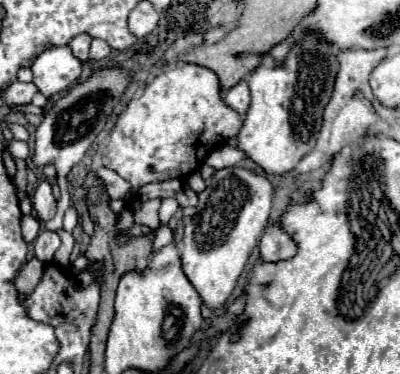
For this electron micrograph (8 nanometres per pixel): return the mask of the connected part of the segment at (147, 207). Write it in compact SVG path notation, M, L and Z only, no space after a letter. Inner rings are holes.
M156 198L156 200L146 200L146 202L142 202L140 208L138 208L136 214L134 214L136 222L146 224L146 226L150 226L152 230L156 230L158 224L160 224L158 208L160 208L160 200L158 200L158 198Z

